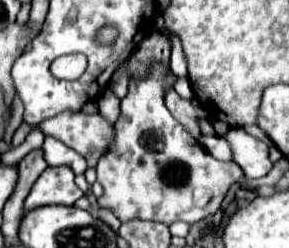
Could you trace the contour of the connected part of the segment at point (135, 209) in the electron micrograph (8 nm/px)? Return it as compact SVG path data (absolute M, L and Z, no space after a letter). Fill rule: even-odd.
M155 70L155 74L151 74L151 78L147 78L145 82L129 82L129 92L121 100L121 116L115 122L113 142L109 146L109 152L103 154L97 164L97 182L103 186L103 196L97 198L97 204L111 208L121 222L139 218L163 224L173 224L177 220L195 224L221 206L221 200L225 198L229 186L243 178L243 170L235 162L215 160L199 146L193 134L173 118L163 102L161 76L163 70Z

